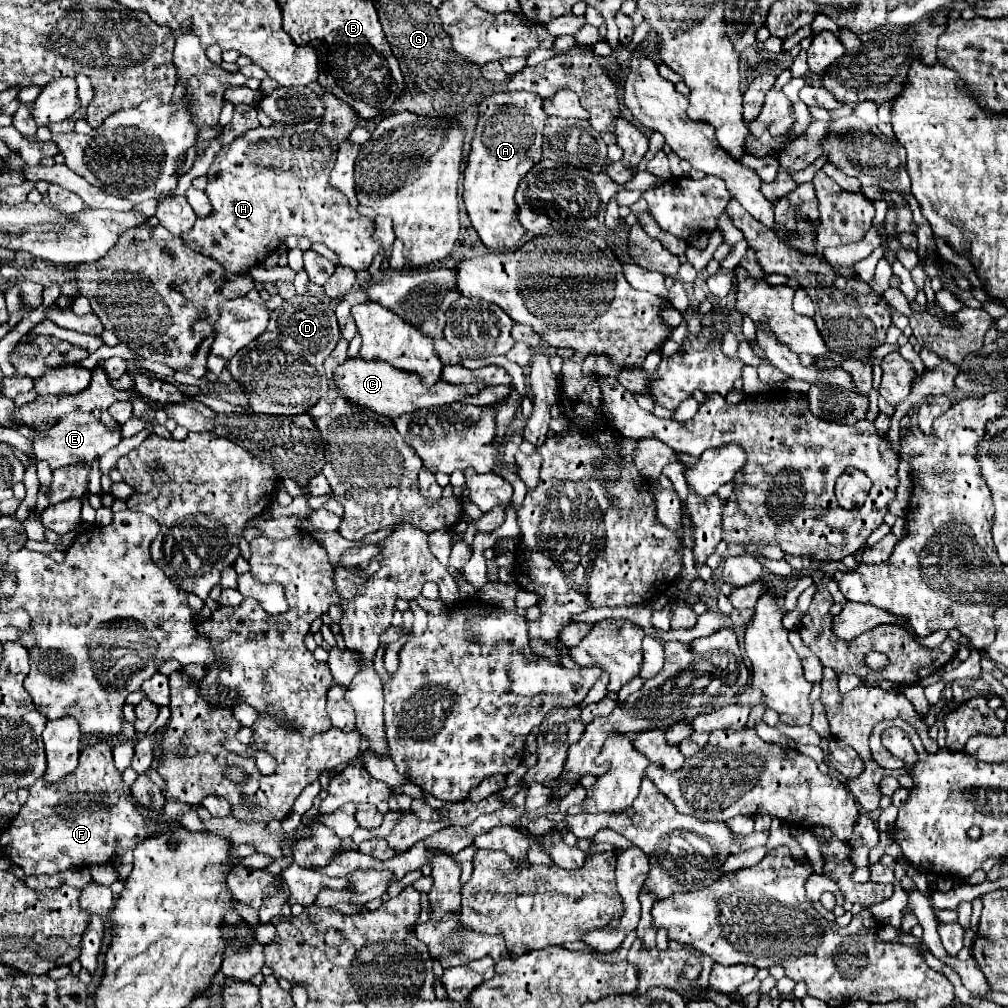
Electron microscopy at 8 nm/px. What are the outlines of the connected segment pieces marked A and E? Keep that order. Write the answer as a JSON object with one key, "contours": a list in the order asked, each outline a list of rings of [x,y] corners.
{"contours":[[[[497,91],[479,105],[479,123],[463,171],[463,201],[481,243],[497,253],[515,251],[525,235],[517,221],[515,191],[523,175],[541,161],[541,139],[547,113],[535,93]]],[[[69,413],[59,419],[51,429],[39,431],[39,437],[33,441],[33,453],[37,459],[49,461],[51,469],[67,467],[67,465],[91,465],[97,457],[119,445],[121,441],[121,425],[107,427],[91,413]]]]}

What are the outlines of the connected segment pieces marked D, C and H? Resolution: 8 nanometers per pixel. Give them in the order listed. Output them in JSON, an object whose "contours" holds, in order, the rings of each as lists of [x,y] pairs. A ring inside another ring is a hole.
{"contours":[[[[297,295],[283,301],[283,305],[271,313],[267,331],[241,349],[227,365],[233,379],[247,391],[249,405],[255,413],[293,417],[305,413],[329,391],[323,361],[339,339],[341,333],[333,301],[325,295]]],[[[347,359],[343,365],[339,365],[333,373],[333,385],[341,391],[343,397],[347,397],[351,403],[363,405],[373,409],[375,413],[387,415],[391,419],[415,413],[423,407],[441,407],[455,401],[463,401],[469,395],[477,395],[487,387],[485,381],[473,381],[469,385],[451,385],[447,381],[437,381],[435,387],[425,387],[419,381],[419,375],[407,373],[403,369],[395,369],[393,365],[387,365],[385,361],[363,361],[363,359]]],[[[325,93],[323,99],[327,103],[327,111],[323,117],[311,119],[301,125],[273,123],[271,127],[257,127],[219,151],[207,171],[209,183],[205,187],[205,193],[213,205],[213,213],[205,219],[197,219],[195,227],[187,235],[183,235],[183,241],[193,251],[213,257],[231,273],[243,273],[253,265],[261,265],[265,257],[283,243],[283,239],[287,239],[289,235],[297,235],[307,237],[313,243],[319,241],[333,249],[339,255],[339,265],[351,267],[353,271],[369,269],[379,249],[379,243],[371,237],[375,227],[349,205],[343,193],[335,191],[329,185],[329,173],[331,165],[335,165],[339,143],[349,137],[361,117],[357,117],[355,109],[351,109],[351,105],[347,105],[333,93]]]]}

